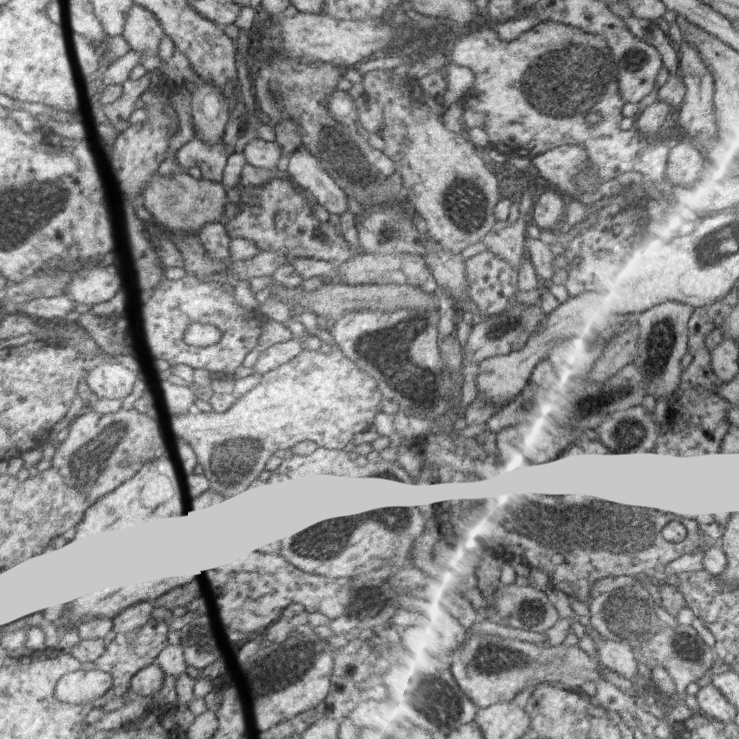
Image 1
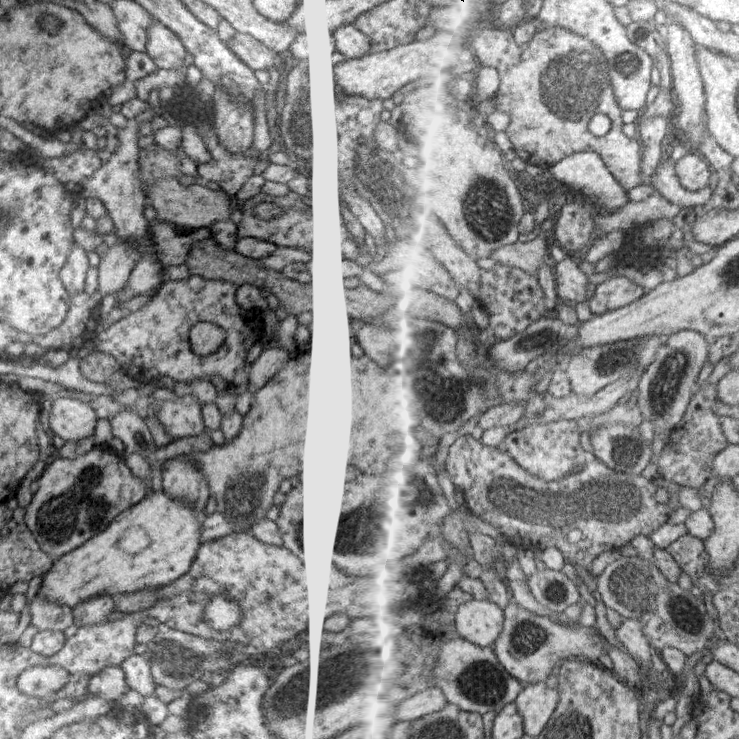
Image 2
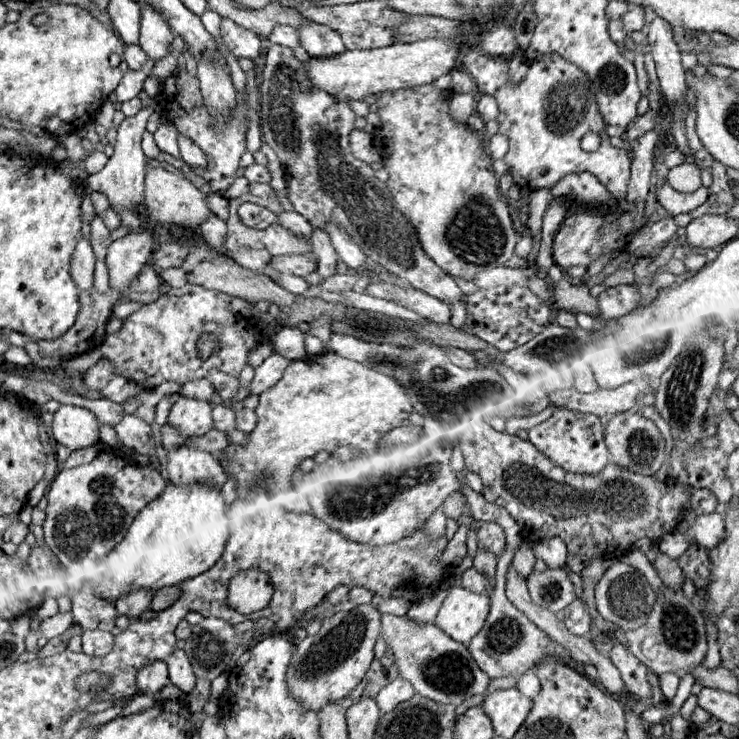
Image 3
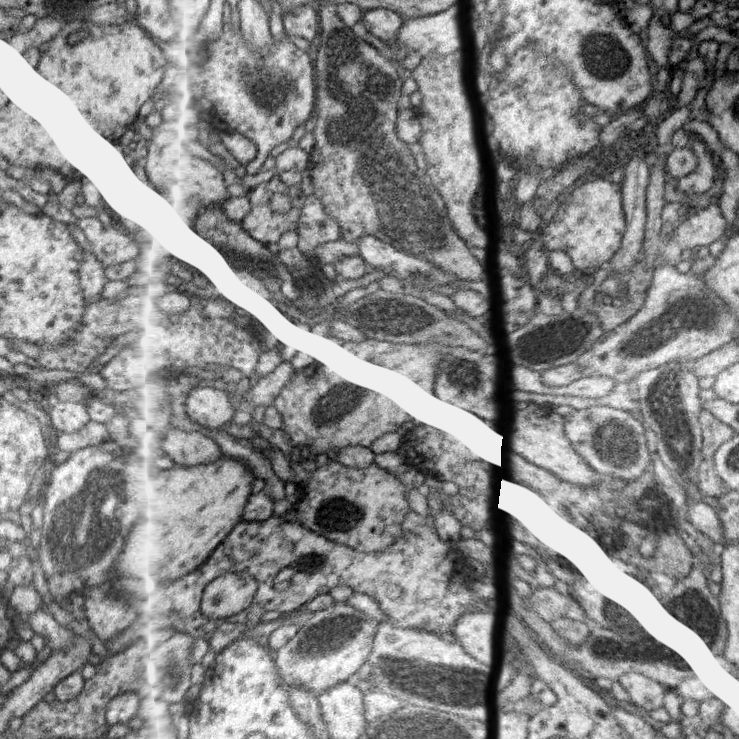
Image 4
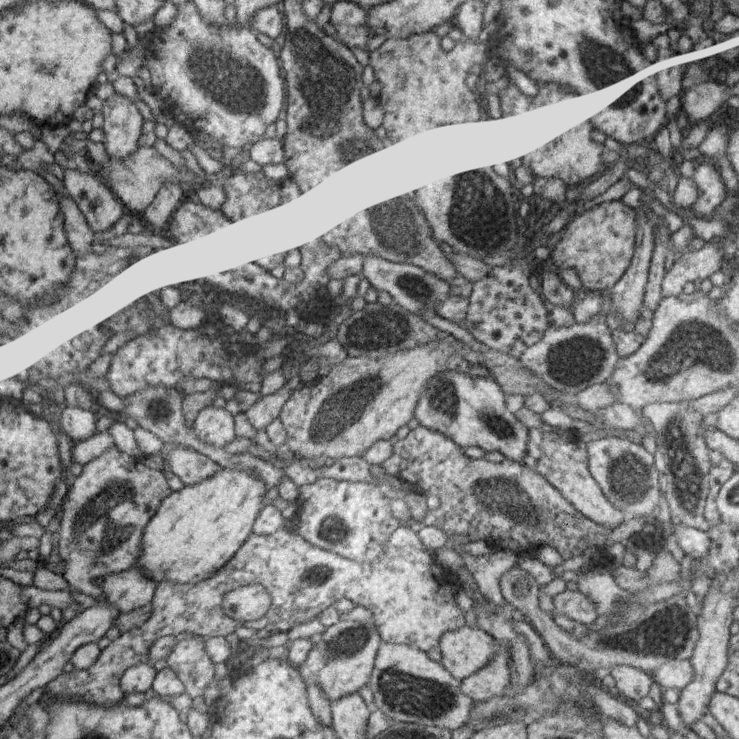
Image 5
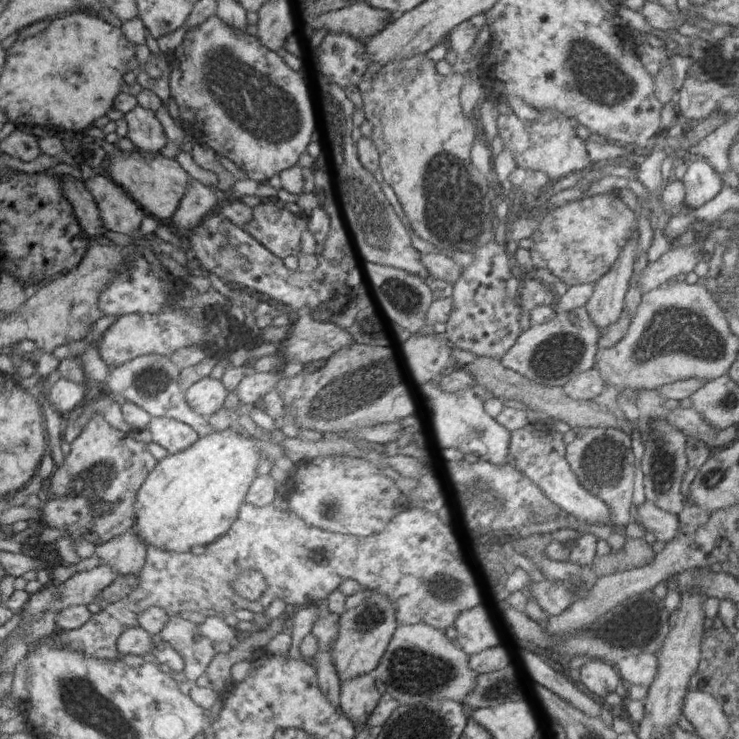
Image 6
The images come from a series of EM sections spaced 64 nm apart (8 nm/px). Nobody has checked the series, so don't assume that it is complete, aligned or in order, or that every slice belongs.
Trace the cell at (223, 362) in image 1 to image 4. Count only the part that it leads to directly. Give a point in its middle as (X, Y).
(206, 334)

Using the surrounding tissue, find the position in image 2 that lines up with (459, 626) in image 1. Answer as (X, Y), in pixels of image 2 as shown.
(498, 611)

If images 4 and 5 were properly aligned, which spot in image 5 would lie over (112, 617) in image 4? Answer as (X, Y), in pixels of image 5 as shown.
(129, 598)

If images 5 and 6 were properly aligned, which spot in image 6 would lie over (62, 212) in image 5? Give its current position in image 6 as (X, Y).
(79, 207)

